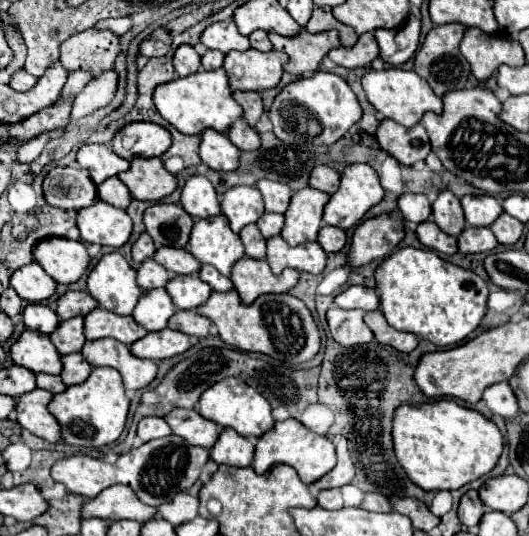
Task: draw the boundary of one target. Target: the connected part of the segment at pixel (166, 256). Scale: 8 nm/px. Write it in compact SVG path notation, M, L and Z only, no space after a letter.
M159 247L153 255L153 259L163 265L167 271L175 275L191 275L197 273L201 263L187 251L187 249L175 249L175 247Z

